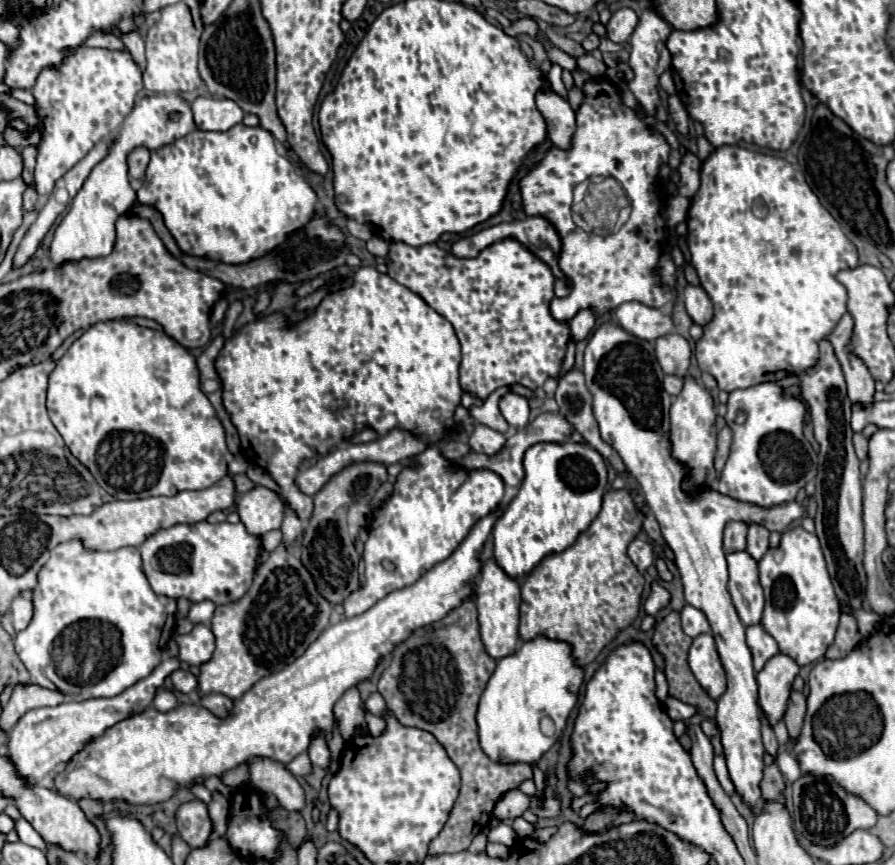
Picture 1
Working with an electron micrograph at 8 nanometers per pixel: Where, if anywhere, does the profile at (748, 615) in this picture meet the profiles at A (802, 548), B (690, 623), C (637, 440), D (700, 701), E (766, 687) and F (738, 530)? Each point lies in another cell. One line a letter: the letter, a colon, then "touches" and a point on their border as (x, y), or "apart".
A: touches (762, 591)
B: apart
C: touches (728, 592)
D: apart
E: apart
F: touches (735, 551)

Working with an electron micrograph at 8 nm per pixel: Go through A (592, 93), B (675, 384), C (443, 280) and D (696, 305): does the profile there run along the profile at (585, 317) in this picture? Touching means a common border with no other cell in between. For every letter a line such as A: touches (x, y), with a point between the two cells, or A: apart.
A: touches (582, 309)
B: apart
C: touches (569, 329)
D: apart

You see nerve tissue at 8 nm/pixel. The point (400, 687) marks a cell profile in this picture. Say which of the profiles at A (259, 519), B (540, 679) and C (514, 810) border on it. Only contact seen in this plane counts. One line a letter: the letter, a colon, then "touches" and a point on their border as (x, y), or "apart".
A: apart
B: touches (478, 731)
C: touches (500, 797)

